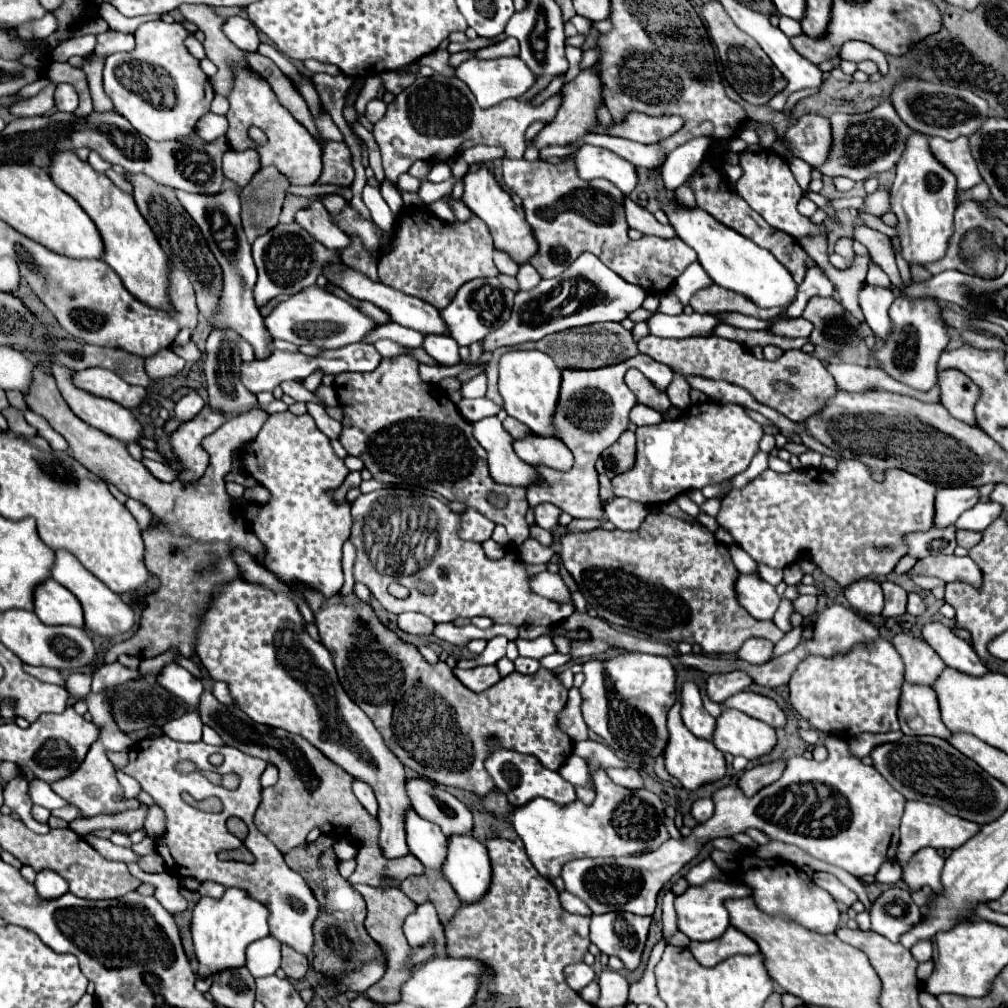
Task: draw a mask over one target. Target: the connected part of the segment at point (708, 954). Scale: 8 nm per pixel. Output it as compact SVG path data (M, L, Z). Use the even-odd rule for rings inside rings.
M730 927L720 939L708 943L690 943L688 951L696 957L700 965L714 967L732 955L756 955L758 947L742 931Z

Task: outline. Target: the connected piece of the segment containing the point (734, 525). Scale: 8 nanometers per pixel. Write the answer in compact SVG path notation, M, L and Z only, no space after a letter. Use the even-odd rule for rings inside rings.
M840 459L838 469L800 469L792 473L776 473L766 469L742 489L732 489L716 515L738 547L742 547L754 561L768 567L784 569L786 565L808 557L816 567L838 581L846 589L860 577L884 577L894 571L896 563L908 553L904 535L914 531L928 531L934 525L934 495L936 487L902 469L890 469L882 483L870 477L870 471L856 459Z

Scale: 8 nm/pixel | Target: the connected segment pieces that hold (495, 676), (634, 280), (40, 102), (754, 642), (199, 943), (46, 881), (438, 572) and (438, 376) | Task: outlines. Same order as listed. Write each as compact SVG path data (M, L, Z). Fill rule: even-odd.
M484 665L484 667L474 667L474 669L454 669L454 675L472 691L480 693L500 681L500 673L496 665Z
M504 159L504 183L522 197L526 221L530 223L538 243L538 251L528 263L542 279L560 275L580 253L590 251L628 283L642 287L646 293L662 293L670 289L684 269L698 257L696 251L684 245L678 237L658 239L644 235L642 239L632 241L628 237L628 223L622 205L624 195L620 189L604 179L580 179L572 159L558 165L540 159Z
M50 81L36 97L30 97L22 103L16 103L10 107L10 113L14 117L36 117L36 115L46 115L54 107L54 89L56 83Z
M752 637L748 641L742 643L740 651L738 651L738 657L750 665L764 665L770 655L772 655L772 643L768 639L758 639L758 637Z
M226 889L222 899L202 897L194 907L192 917L192 939L196 949L198 967L195 987L202 993L208 992L212 985L212 975L222 973L226 969L238 969L246 963L246 947L252 941L258 941L268 935L268 909L262 903L250 899L246 891Z
M40 871L36 875L36 893L42 899L58 899L68 891L68 883L64 883L64 879L60 879L60 875L52 873L52 871Z
M400 487L378 489L360 495L352 503L352 519L356 523L350 535L356 547L354 579L364 583L382 607L394 615L418 611L436 625L450 623L458 617L490 617L498 625L522 627L556 625L574 611L570 603L554 603L532 593L530 575L514 551L508 551L500 561L492 561L484 555L482 545L462 541L458 537L458 515L436 497ZM418 579L428 579L436 587L436 593L418 593L414 587ZM392 581L402 583L410 595L406 599L394 599L388 593Z
M424 363L419 364L419 375L424 382L428 383L439 383L446 377L455 377L459 373L473 369L477 367L476 363L469 365L457 364L453 366L429 366Z

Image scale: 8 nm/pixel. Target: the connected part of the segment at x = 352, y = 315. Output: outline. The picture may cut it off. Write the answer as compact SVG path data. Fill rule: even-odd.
M318 285L302 289L300 293L282 301L264 319L264 323L274 339L290 341L294 345L316 345L326 351L340 349L350 343L360 343L368 333L372 333L378 327L378 323L372 317L362 313L350 301L346 301L344 297L340 297L328 289L322 289Z

